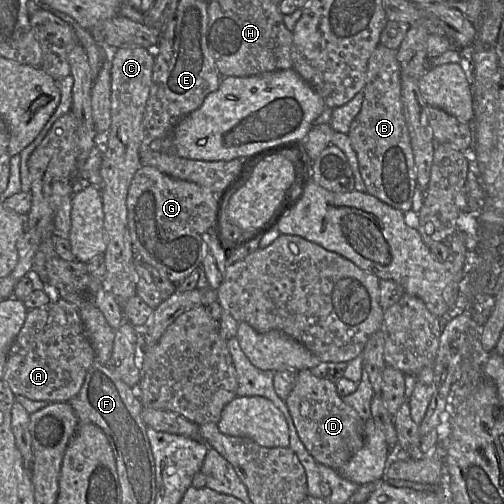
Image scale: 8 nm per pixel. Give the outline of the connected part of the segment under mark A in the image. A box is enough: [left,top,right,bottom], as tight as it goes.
[3,293,95,403]

